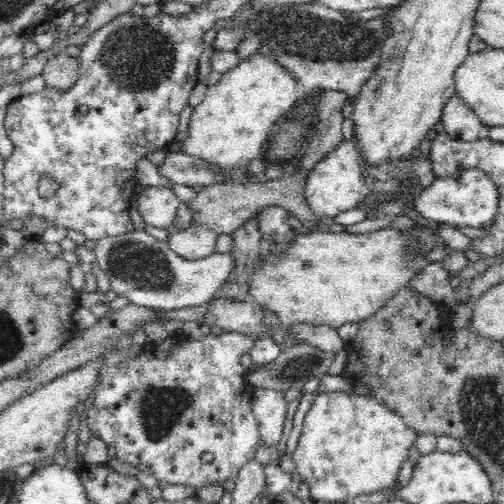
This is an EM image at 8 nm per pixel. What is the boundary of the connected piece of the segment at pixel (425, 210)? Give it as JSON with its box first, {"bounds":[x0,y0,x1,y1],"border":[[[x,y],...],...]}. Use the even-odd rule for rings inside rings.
{"bounds":[411,168,500,230],"border":[[[482,168],[460,169],[452,176],[438,177],[428,188],[424,188],[411,204],[422,217],[439,224],[456,225],[458,228],[488,230],[494,225],[500,208],[500,191],[488,172]]]}

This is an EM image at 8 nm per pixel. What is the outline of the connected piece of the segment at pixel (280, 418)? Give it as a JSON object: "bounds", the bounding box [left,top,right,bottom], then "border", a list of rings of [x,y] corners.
{"bounds":[251,387,288,447],"border":[[[255,387],[251,400],[252,410],[258,421],[261,442],[275,447],[282,434],[288,416],[288,401],[284,391]]]}

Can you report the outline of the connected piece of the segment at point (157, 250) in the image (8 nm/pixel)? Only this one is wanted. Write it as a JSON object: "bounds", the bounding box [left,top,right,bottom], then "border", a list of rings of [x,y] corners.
{"bounds":[95,230,238,311],"border":[[[142,230],[100,240],[95,256],[111,282],[111,290],[136,305],[165,311],[209,303],[228,283],[238,264],[232,251],[216,252],[198,260],[184,259],[170,248],[168,242],[158,241]]]}

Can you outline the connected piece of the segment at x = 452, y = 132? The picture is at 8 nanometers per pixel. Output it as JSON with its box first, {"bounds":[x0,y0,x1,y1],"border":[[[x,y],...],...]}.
{"bounds":[442,94,484,142],"border":[[[454,94],[444,106],[442,123],[450,138],[458,142],[472,142],[483,135],[484,123],[470,104]]]}

